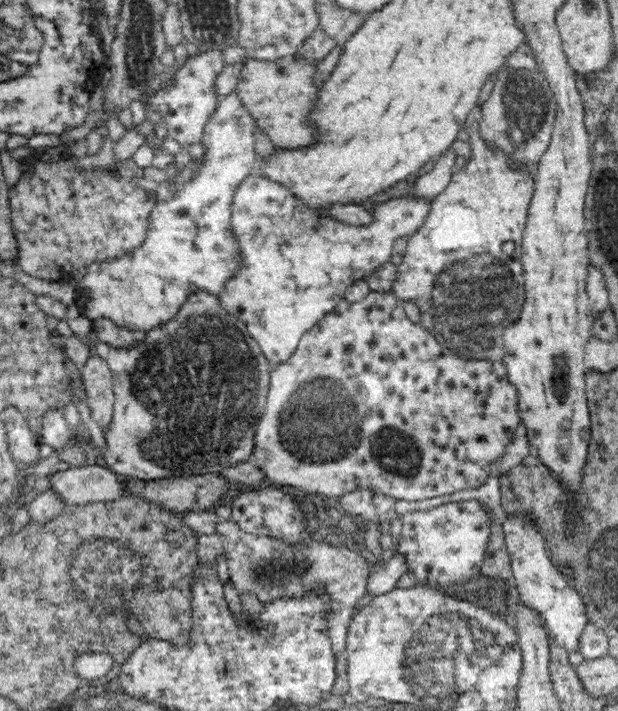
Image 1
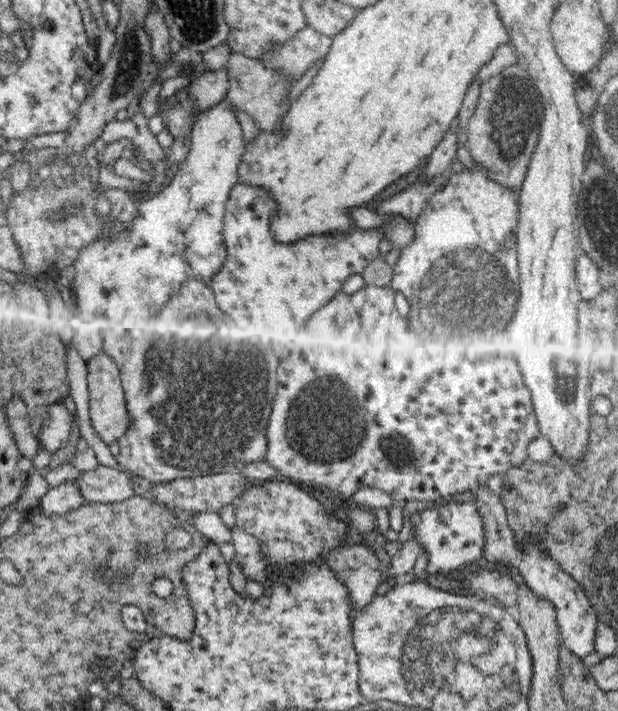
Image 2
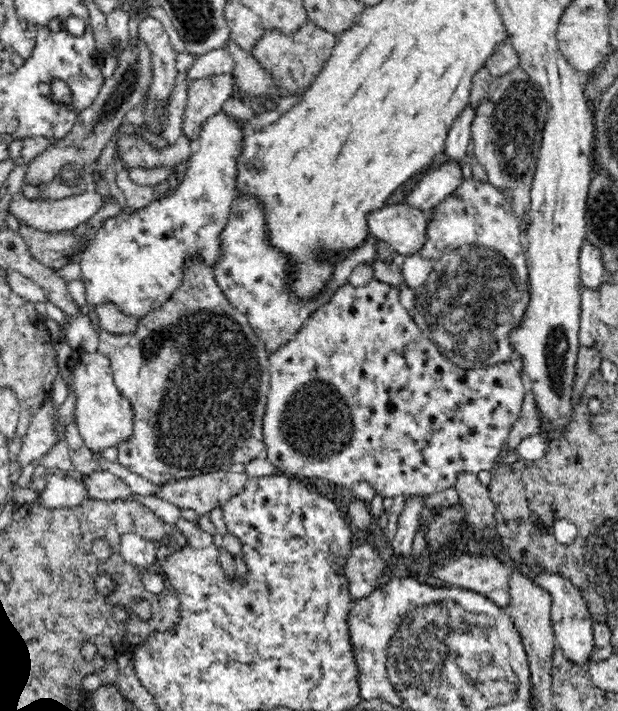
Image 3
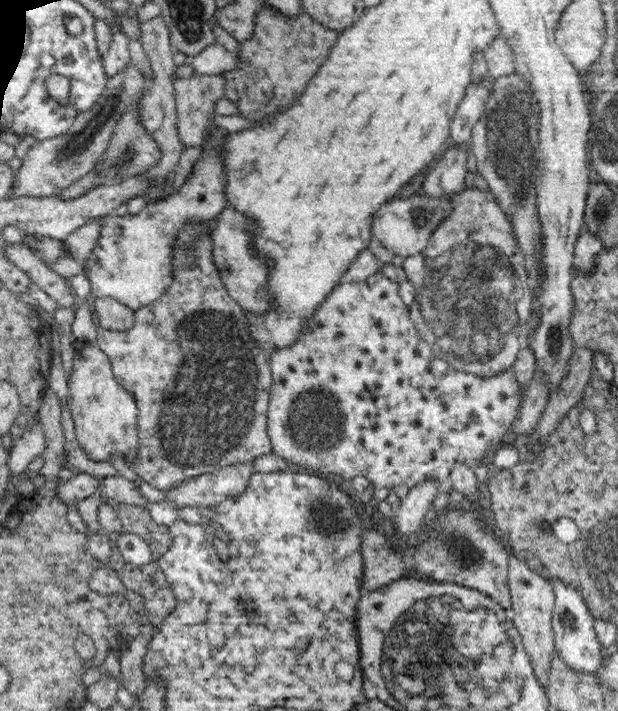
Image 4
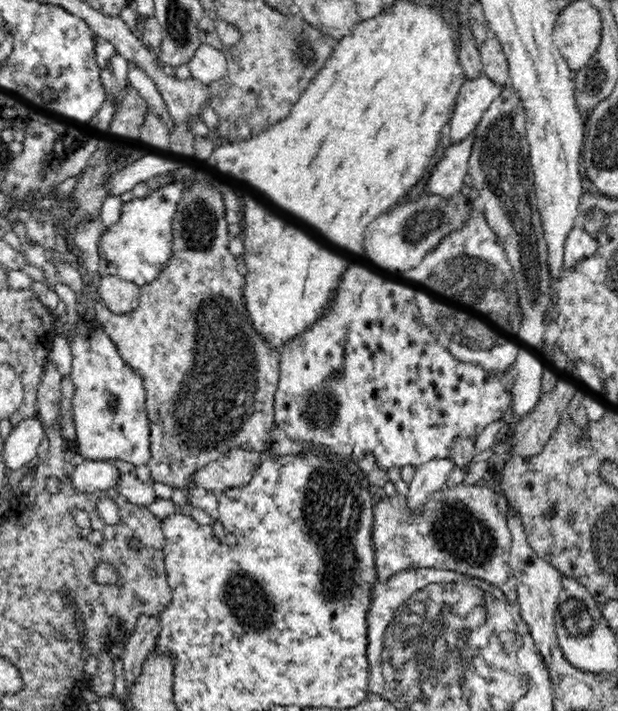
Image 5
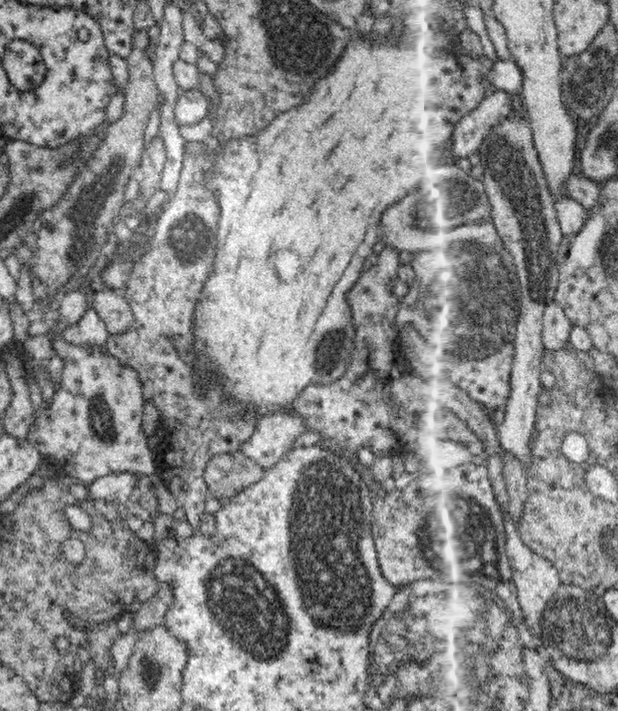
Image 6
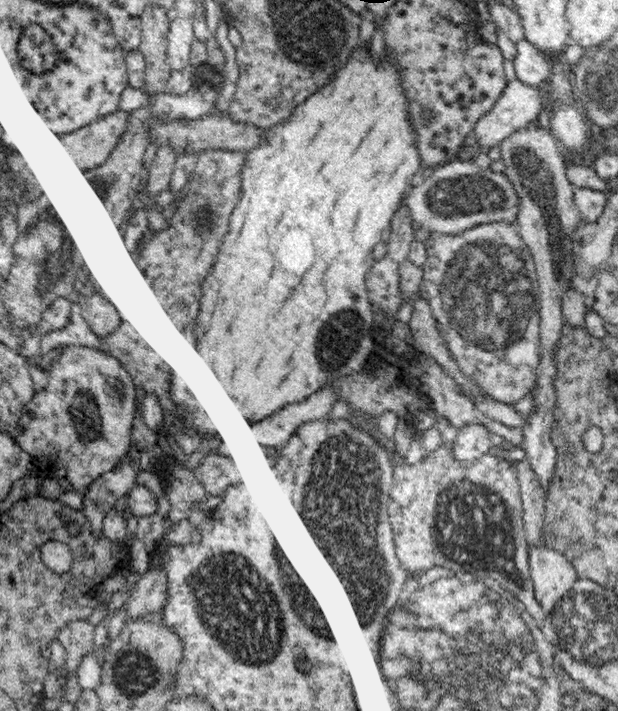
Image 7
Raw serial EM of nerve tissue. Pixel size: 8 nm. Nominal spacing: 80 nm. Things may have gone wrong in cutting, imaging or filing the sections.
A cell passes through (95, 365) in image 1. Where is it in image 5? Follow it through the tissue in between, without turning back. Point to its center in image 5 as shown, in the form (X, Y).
(109, 403)

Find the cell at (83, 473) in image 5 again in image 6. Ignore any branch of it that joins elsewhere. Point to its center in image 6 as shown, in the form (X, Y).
(110, 494)

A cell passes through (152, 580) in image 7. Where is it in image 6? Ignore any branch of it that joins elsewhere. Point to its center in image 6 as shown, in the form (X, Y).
(153, 614)

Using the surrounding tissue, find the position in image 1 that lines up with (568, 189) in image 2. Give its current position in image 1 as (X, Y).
(575, 190)

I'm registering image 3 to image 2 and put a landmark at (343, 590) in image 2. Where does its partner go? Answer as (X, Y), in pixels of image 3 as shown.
(336, 589)

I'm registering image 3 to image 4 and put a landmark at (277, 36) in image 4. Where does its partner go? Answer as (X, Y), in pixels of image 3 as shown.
(277, 36)

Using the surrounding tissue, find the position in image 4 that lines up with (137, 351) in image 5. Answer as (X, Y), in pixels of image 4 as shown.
(131, 365)

